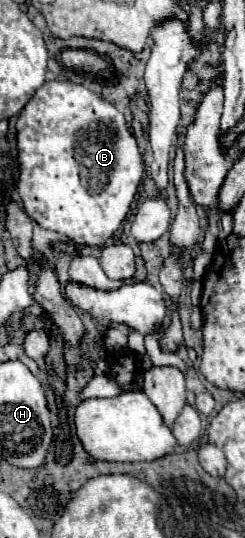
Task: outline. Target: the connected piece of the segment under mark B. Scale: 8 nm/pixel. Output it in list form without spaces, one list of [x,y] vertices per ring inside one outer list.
[[[52,79],[46,81],[20,111],[16,121],[16,141],[20,169],[18,193],[26,215],[42,229],[58,231],[88,247],[102,247],[126,219],[130,203],[144,177],[142,155],[134,135],[126,127],[124,115],[84,85]]]

